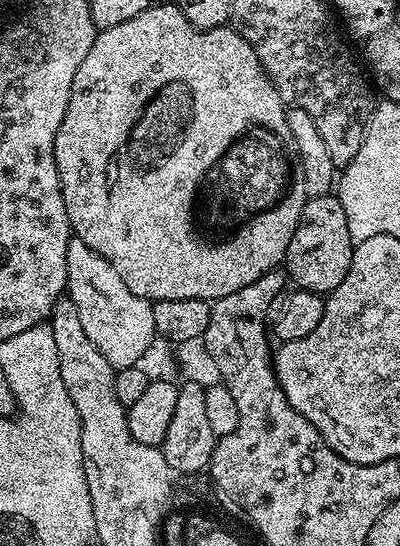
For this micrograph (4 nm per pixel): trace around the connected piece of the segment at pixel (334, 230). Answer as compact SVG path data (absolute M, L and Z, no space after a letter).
M339 196L309 197L302 207L294 239L290 239L283 268L288 269L292 276L293 286L308 289L311 293L327 295L334 291L334 287L338 287L338 283L342 283L342 279L346 279L346 271L350 271L353 248L350 227L346 227L346 211L342 211Z

